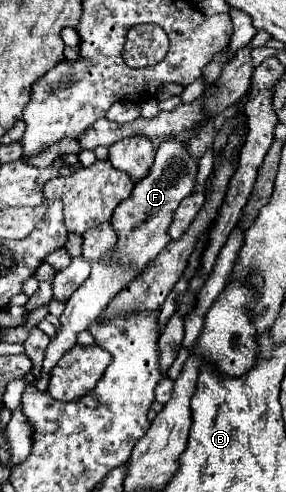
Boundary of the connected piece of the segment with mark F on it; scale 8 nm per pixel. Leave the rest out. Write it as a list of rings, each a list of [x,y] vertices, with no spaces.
[[[164,140],[160,142],[156,150],[154,166],[150,168],[148,176],[144,176],[132,190],[132,196],[124,200],[116,210],[112,218],[114,232],[118,236],[114,248],[110,250],[110,256],[98,262],[92,262],[92,272],[86,278],[86,282],[70,296],[66,302],[66,310],[60,316],[60,326],[56,328],[56,334],[52,336],[42,364],[42,374],[32,382],[36,390],[46,392],[50,370],[58,364],[58,360],[76,344],[76,336],[86,330],[92,320],[98,318],[98,314],[108,306],[108,302],[126,288],[134,278],[138,278],[162,252],[162,248],[170,242],[168,238],[168,226],[174,218],[174,210],[178,208],[180,200],[190,196],[196,188],[196,174],[198,174],[198,160],[190,154],[186,142],[178,140]]]

